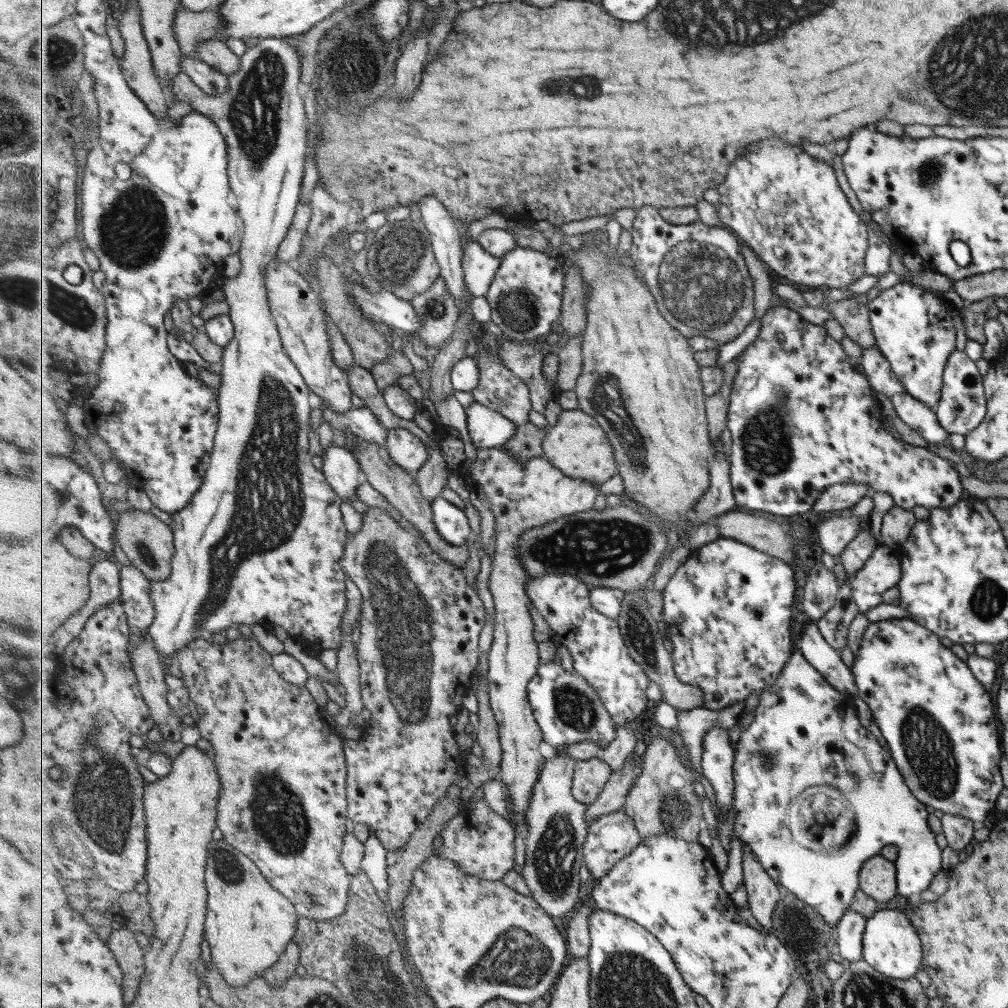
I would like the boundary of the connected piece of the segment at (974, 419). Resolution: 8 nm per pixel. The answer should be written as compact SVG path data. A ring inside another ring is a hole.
M953 350L945 362L942 370L942 386L940 397L933 411L947 434L962 434L975 428L985 416L986 400L982 388L983 377L979 375L973 360L969 360L963 351Z

